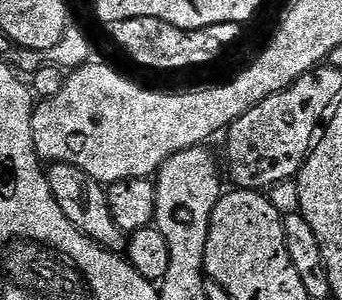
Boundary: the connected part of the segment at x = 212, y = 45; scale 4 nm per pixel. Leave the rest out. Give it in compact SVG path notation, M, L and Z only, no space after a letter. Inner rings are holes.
M128 19L115 21L109 26L110 37L135 61L146 69L198 69L210 65L229 45L242 37L243 26L239 23L216 23L212 27L181 29L172 27L160 19Z

